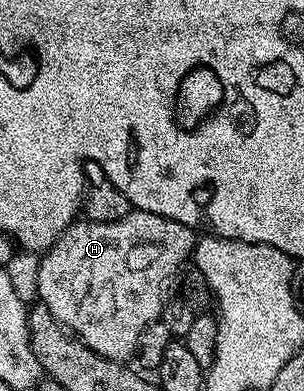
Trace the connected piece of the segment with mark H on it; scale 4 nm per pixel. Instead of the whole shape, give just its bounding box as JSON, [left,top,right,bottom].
[38,210,196,361]

